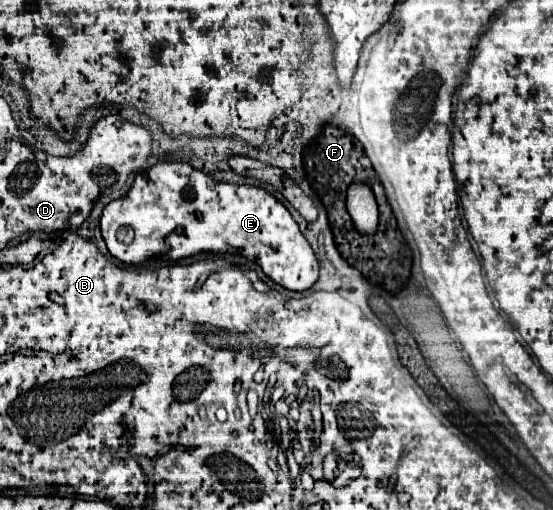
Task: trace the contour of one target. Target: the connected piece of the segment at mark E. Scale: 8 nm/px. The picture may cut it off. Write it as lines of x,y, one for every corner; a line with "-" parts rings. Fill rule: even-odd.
157,163
139,173
131,191
121,199
111,201
103,209
101,233
109,253
121,263
129,265
141,265
151,257
179,261
197,253
239,253
241,257
255,261
269,279
291,291
305,291
319,277
319,263
311,245
299,231
299,225
293,221
291,213
273,195
259,187
217,183
187,163
-
121,225
131,225
135,229
135,239
131,245
121,245
117,241
115,231

